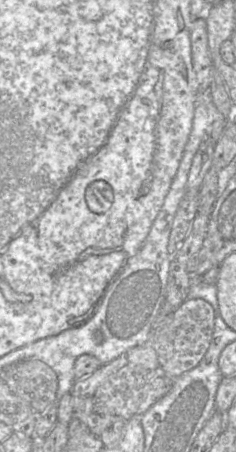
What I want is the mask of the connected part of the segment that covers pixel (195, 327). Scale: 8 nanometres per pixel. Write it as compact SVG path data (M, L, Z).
M187 299L172 314L157 318L151 342L157 353L160 371L175 378L195 368L204 357L212 340L214 331L214 310L206 300Z

